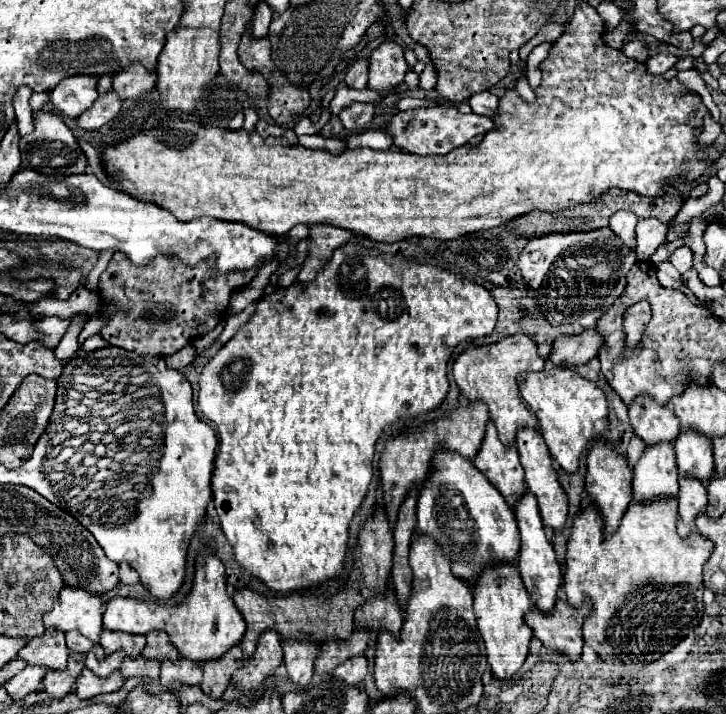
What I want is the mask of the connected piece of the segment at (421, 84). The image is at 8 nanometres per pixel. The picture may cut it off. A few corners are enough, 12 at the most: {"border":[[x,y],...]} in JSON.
{"border":[[426,64],[418,78],[418,88],[432,90],[436,86],[436,68]]}

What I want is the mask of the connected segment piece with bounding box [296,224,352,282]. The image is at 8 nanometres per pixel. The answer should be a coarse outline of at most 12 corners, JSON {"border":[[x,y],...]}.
{"border":[[310,226],[308,256],[296,280],[310,282],[334,248],[352,238],[336,226]]}

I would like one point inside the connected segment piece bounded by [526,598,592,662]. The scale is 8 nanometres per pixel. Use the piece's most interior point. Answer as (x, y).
(562, 630)

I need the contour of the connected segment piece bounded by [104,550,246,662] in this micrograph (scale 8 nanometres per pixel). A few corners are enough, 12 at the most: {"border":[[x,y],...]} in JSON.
{"border":[[196,556],[180,604],[116,596],[104,628],[164,630],[192,662],[216,660],[246,632],[222,560]]}

